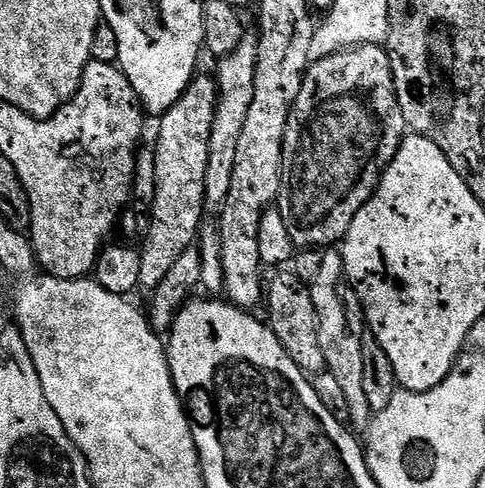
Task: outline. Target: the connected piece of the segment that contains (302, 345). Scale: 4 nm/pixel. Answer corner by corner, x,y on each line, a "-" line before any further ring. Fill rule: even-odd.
280,271
280,273
274,276
270,283
267,282
266,290
264,293
264,304
266,303
266,323
270,331
281,341
282,347
285,349
286,354
291,364
297,368
310,373
310,375
321,374
325,370
325,350
321,347
320,343
320,331
318,328
318,315
315,315
316,304
313,302
310,295
309,288
306,283
302,283
292,273
282,273
286,271

